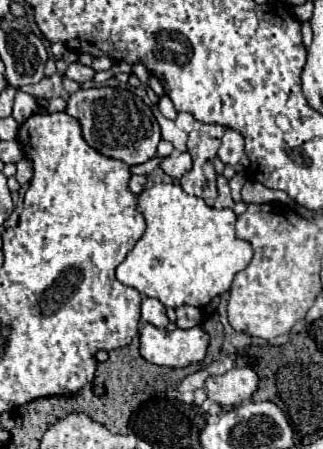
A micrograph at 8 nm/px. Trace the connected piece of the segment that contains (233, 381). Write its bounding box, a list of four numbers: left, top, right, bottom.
[205,368,259,406]

